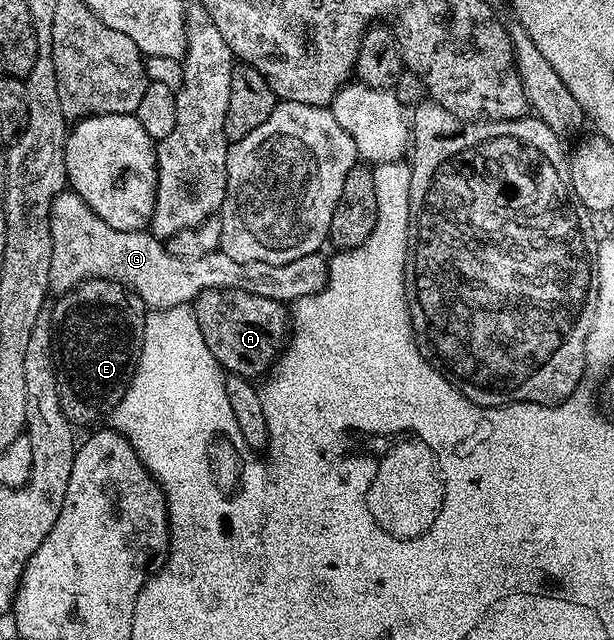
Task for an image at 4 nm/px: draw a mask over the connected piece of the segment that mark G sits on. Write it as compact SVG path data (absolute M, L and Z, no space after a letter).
M71 191L59 193L54 198L48 222L55 237L52 281L57 288L63 289L88 274L100 273L107 280L120 277L140 289L156 310L188 305L204 289L241 289L254 295L266 295L266 299L291 303L322 291L328 281L328 261L320 253L302 255L302 259L281 265L238 263L230 259L230 255L219 251L198 259L172 257L161 238L139 229L118 231L110 227L101 217L94 215L94 211L90 211L77 193Z

